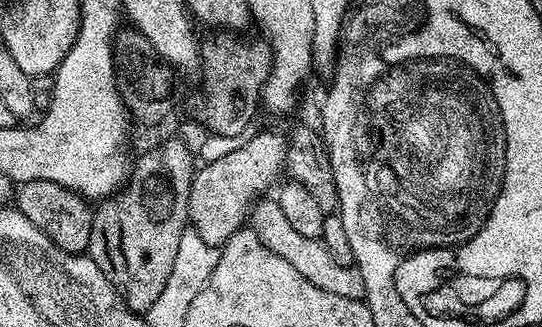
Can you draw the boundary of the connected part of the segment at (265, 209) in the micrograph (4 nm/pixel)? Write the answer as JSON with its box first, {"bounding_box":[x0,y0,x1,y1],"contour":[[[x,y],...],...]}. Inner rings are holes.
{"bounding_box":[249,200,364,300],"contour":[[[256,200],[249,214],[249,227],[273,251],[273,255],[281,255],[285,263],[299,272],[304,279],[309,279],[313,287],[321,287],[321,291],[329,291],[329,295],[341,295],[341,299],[360,300],[364,296],[363,277],[355,265],[341,266],[336,264],[322,239],[309,239],[297,231],[288,222],[287,217],[281,212],[278,200]]]}

